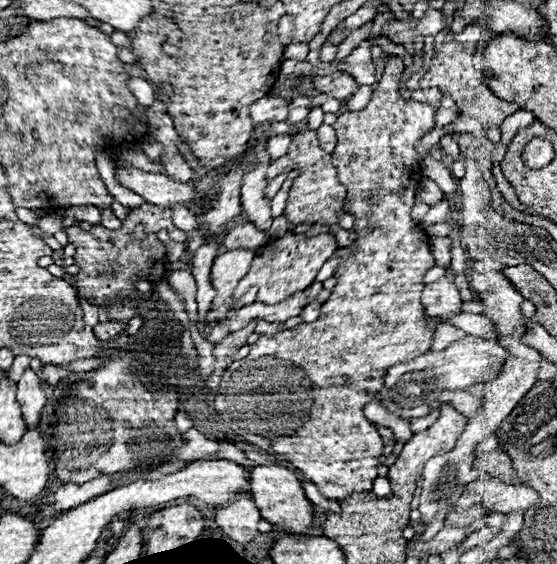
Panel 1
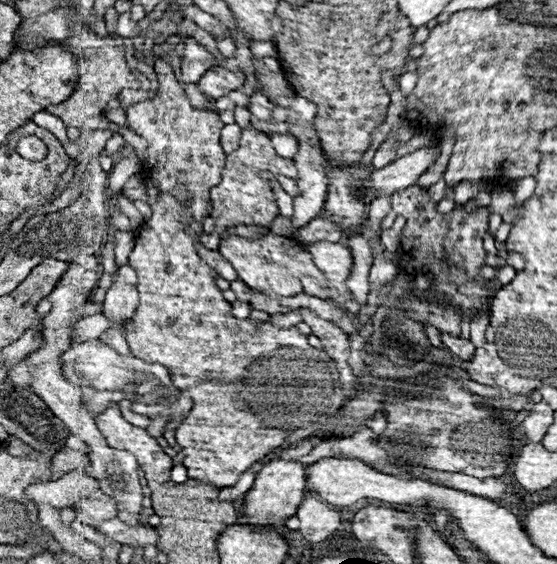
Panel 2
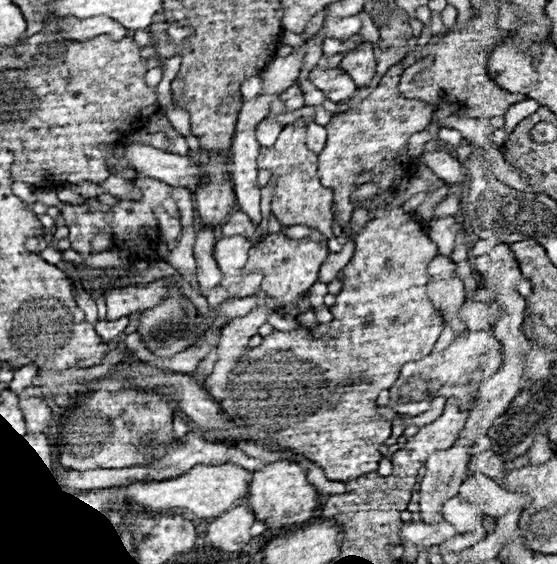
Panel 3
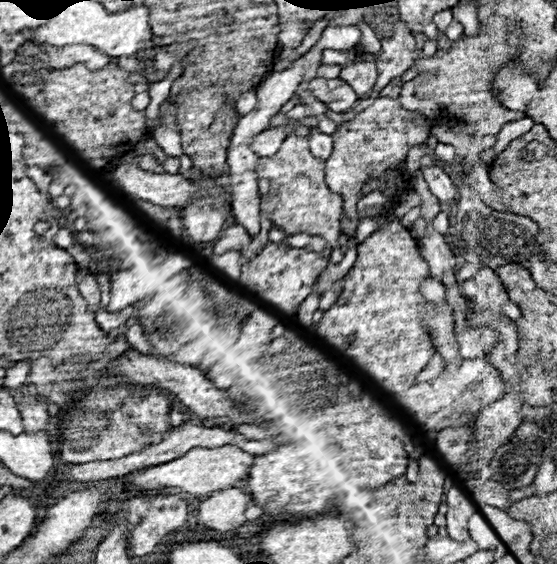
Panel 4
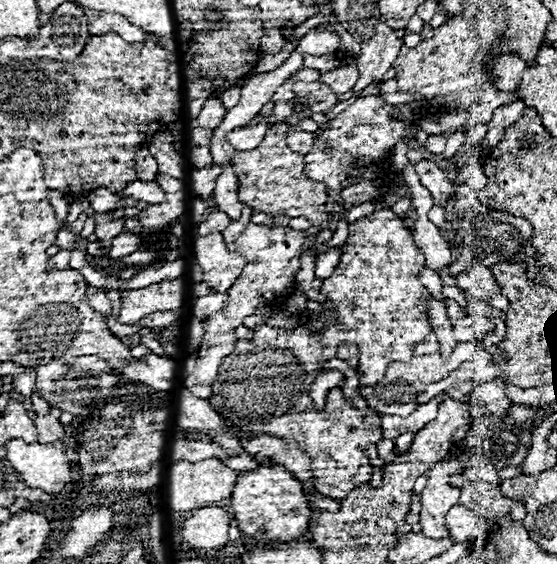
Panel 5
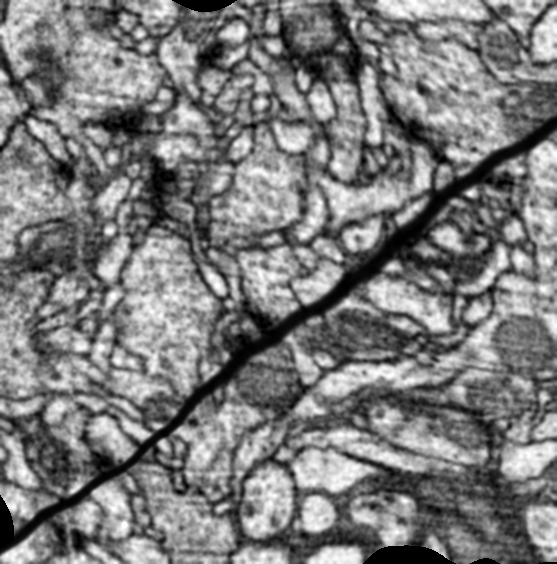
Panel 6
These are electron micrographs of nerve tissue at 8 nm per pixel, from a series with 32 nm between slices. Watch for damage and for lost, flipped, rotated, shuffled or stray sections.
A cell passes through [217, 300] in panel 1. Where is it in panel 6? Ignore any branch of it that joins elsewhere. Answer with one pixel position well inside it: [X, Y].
[313, 292]

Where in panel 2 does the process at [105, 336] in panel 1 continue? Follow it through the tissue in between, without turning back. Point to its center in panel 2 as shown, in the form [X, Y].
[464, 349]

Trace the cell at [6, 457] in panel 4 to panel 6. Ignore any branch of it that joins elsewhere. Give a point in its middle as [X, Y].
[523, 462]

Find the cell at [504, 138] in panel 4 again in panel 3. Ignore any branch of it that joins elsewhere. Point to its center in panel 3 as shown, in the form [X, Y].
[518, 112]

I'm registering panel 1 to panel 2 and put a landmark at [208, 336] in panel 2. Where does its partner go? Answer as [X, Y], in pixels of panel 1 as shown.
[342, 337]

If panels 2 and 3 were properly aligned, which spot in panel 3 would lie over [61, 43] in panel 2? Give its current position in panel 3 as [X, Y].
[502, 34]

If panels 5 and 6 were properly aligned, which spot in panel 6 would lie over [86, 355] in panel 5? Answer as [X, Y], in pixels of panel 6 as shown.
[485, 369]

